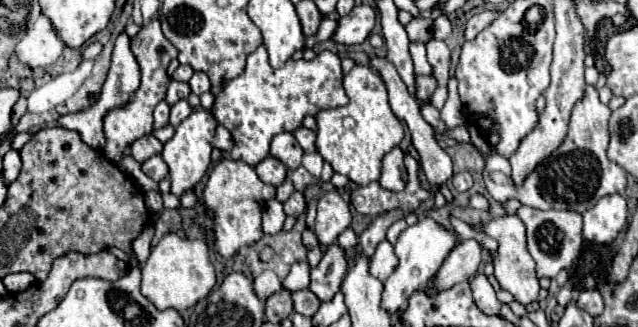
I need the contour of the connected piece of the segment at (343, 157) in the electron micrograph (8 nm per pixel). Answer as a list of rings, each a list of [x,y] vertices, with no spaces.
[[[354,65],[352,71],[344,75],[344,89],[350,99],[348,105],[324,109],[316,115],[316,149],[336,173],[346,175],[356,185],[368,185],[380,179],[382,157],[400,145],[404,139],[404,127],[390,109],[388,91],[382,77],[368,65]]]

